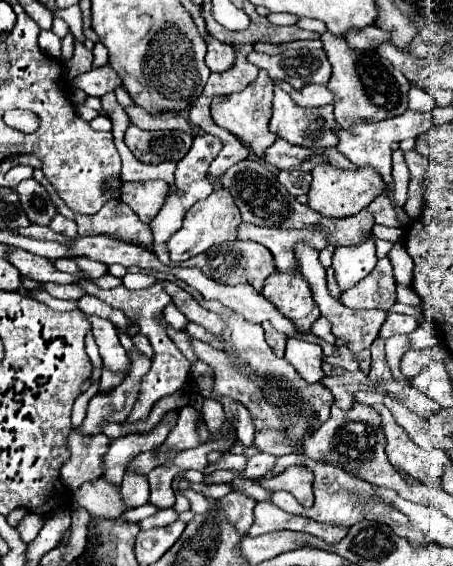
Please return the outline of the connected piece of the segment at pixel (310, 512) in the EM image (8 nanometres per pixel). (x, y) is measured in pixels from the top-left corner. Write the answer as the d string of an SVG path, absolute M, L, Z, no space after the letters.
M283 455L277 459L277 465L275 469L267 471L265 477L271 477L271 475L279 475L283 473L289 465L303 464L306 467L310 467L314 474L313 482L313 494L315 498L315 505L311 508L300 507L296 505L296 499L291 493L286 491L278 491L271 493L271 501L277 505L280 509L293 515L303 515L309 517L309 519L315 519L319 523L331 523L331 525L343 525L343 527L351 527L355 525L357 521L363 521L363 519L369 519L369 521L379 521L383 525L389 525L399 537L405 537L407 541L411 541L413 545L425 545L427 543L427 537L423 537L423 533L419 533L407 519L407 515L403 515L401 511L397 511L395 507L391 509L391 505L379 501L379 497L375 495L375 487L355 475L349 475L345 471L341 471L340 467L327 464L317 464L317 461L313 461L307 458L305 455Z

